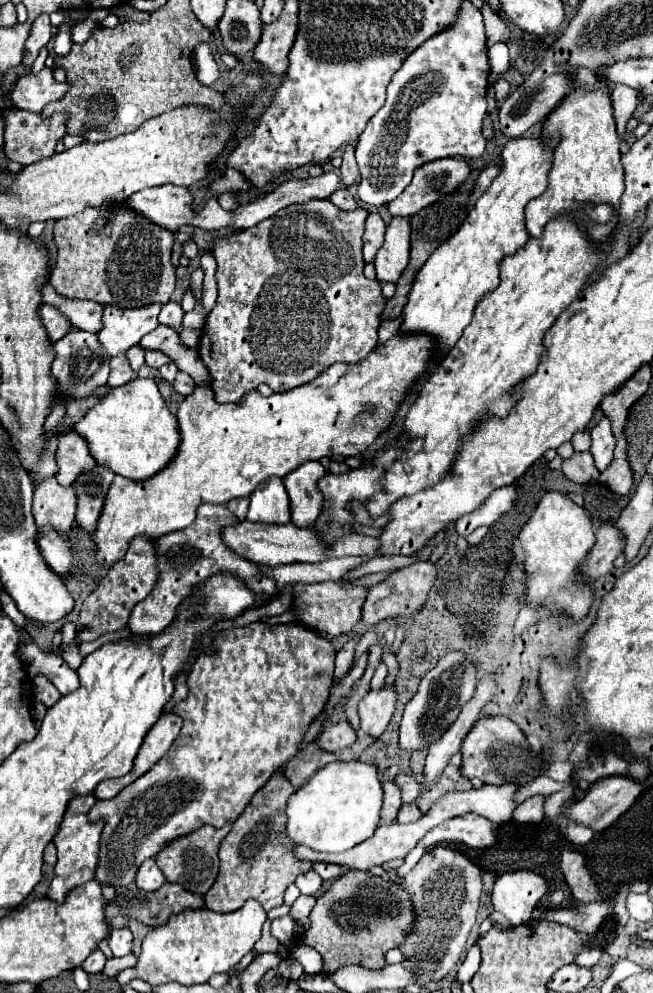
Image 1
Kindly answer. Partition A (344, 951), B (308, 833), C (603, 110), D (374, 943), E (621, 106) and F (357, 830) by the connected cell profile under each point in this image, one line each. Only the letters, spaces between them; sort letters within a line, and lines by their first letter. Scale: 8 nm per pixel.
A D
B F
C
E

